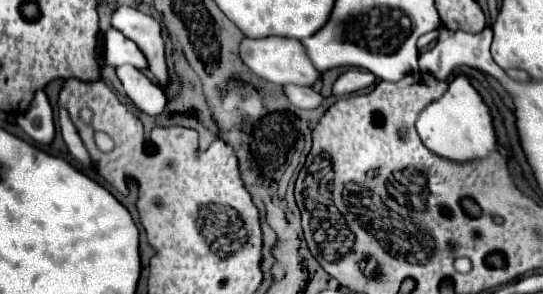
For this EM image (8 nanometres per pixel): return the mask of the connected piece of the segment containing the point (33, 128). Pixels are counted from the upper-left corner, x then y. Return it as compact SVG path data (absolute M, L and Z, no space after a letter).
M39 90L25 112L16 115L16 124L21 126L33 142L51 144L55 138L53 110L43 90Z

